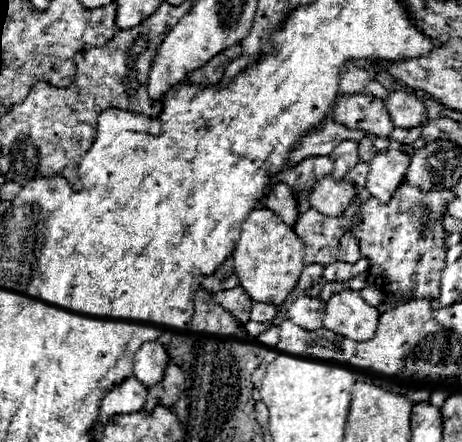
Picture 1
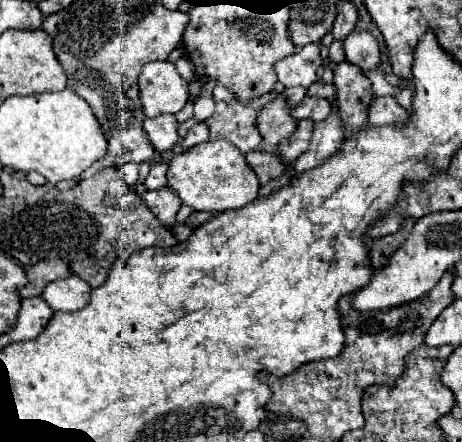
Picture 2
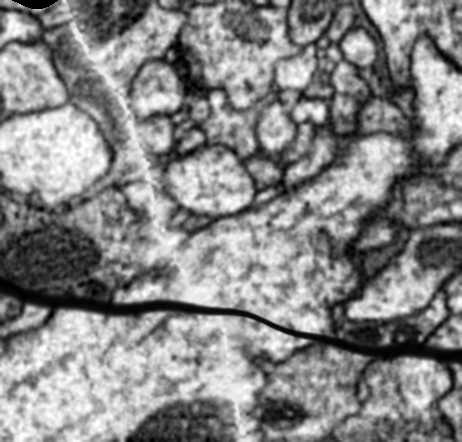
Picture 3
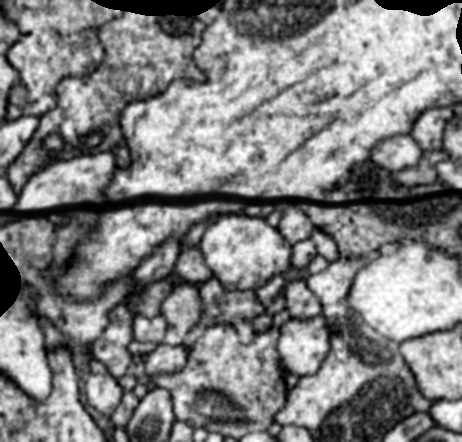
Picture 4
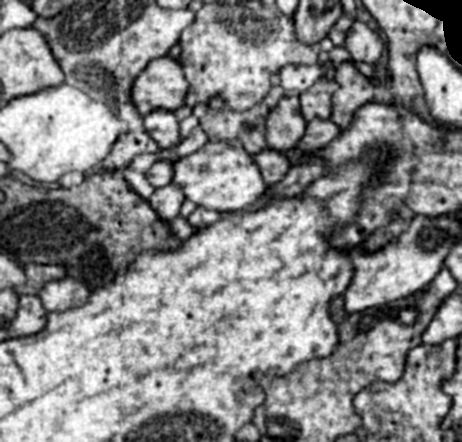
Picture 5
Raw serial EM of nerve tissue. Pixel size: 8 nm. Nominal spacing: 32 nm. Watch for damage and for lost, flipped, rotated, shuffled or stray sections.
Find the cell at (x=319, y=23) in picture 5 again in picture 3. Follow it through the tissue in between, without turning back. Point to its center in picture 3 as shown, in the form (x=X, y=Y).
(x=310, y=14)

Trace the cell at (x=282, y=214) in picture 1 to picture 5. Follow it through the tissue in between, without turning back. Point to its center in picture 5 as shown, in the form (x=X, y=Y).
(x=274, y=165)

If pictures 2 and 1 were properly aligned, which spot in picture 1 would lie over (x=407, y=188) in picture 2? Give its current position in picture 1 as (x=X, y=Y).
(x=274, y=52)

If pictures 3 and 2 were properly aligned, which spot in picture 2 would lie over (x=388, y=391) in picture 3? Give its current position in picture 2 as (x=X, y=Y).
(x=389, y=409)

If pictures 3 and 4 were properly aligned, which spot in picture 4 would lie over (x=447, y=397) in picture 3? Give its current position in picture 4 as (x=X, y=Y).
(x=10, y=42)

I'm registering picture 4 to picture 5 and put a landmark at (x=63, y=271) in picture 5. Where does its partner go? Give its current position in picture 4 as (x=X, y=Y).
(x=399, y=177)

